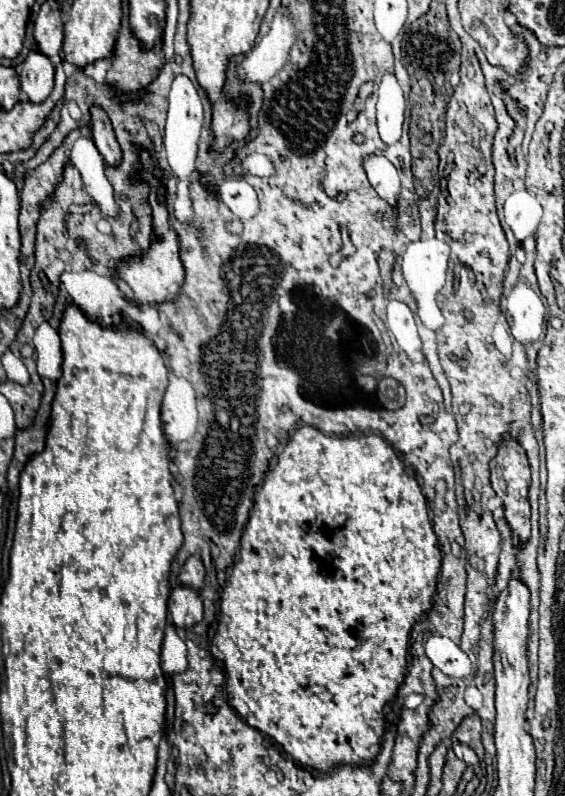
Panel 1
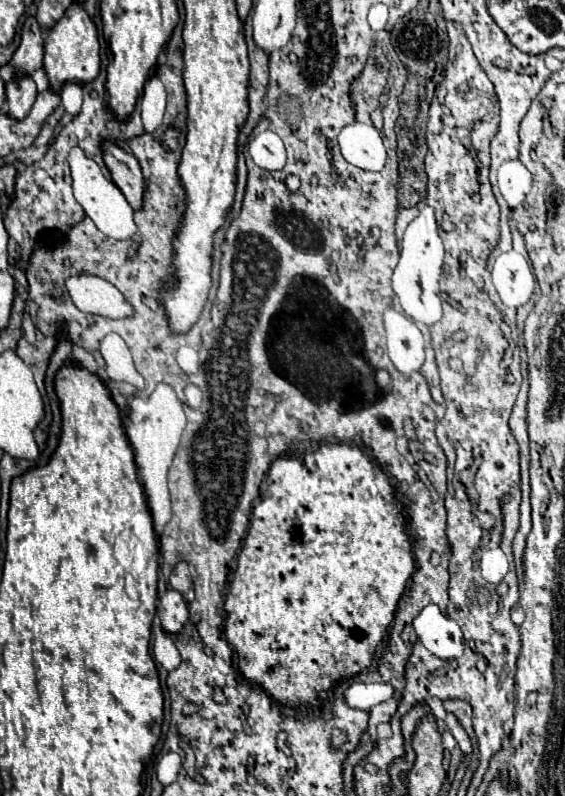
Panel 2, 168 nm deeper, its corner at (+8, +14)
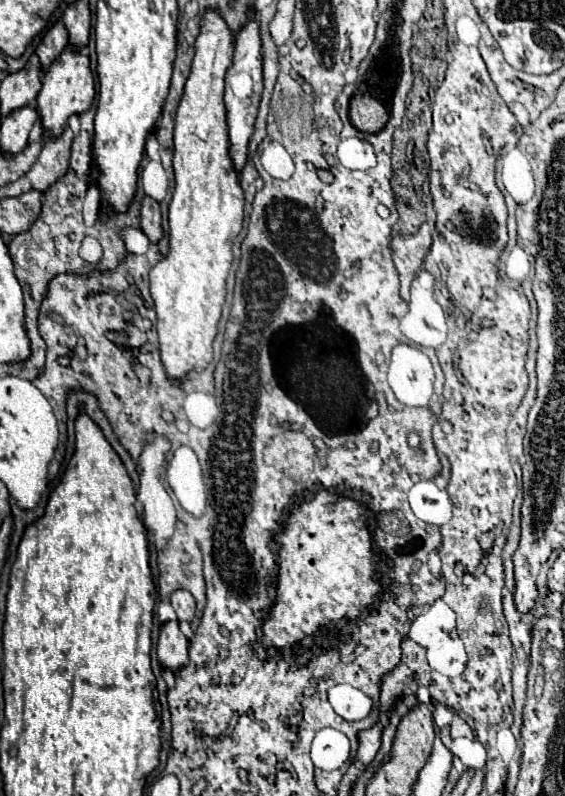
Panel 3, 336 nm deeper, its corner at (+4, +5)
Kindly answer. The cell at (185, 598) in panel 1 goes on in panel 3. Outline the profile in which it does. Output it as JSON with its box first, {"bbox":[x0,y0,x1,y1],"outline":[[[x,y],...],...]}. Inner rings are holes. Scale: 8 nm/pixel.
{"bbox":[157,621,189,671],"outline":[[[169,621],[161,627],[159,635],[159,645],[157,645],[157,659],[163,669],[179,671],[189,663],[189,653],[187,653],[189,641],[185,635],[179,631],[177,621]]]}

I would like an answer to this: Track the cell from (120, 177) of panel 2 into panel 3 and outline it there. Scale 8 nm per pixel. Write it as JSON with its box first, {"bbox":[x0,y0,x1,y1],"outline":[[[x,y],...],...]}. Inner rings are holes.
{"bbox":[141,197,163,243],"outline":[[[151,197],[143,199],[143,207],[141,207],[141,229],[149,237],[151,243],[159,243],[161,237],[163,237],[159,203],[155,199],[151,199]]]}

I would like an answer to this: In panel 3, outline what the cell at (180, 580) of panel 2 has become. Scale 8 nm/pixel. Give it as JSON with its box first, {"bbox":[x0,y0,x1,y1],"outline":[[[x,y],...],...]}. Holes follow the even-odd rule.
{"bbox":[171,589,195,621],"outline":[[[183,589],[175,591],[171,595],[171,605],[173,605],[179,621],[193,621],[193,617],[195,617],[195,599],[189,591],[183,591]]]}

